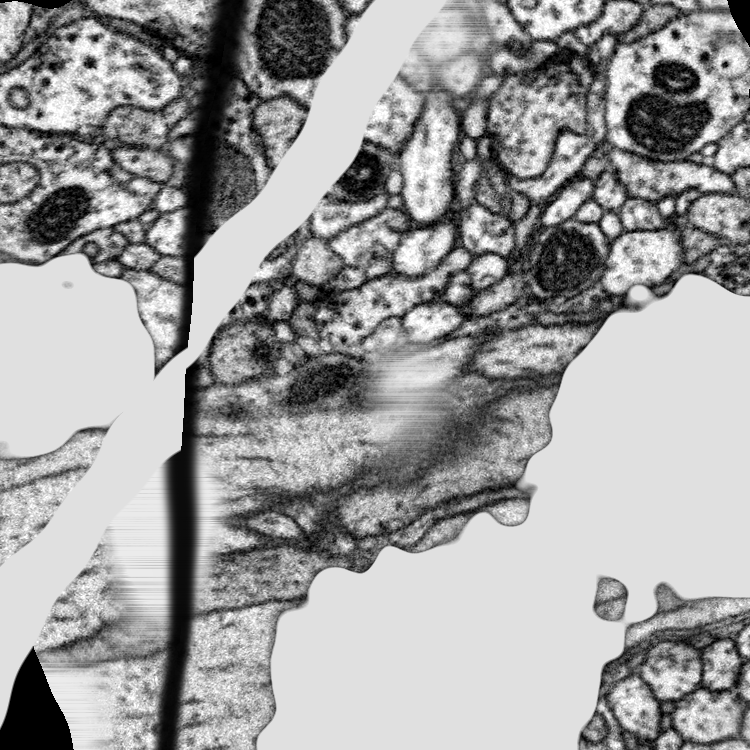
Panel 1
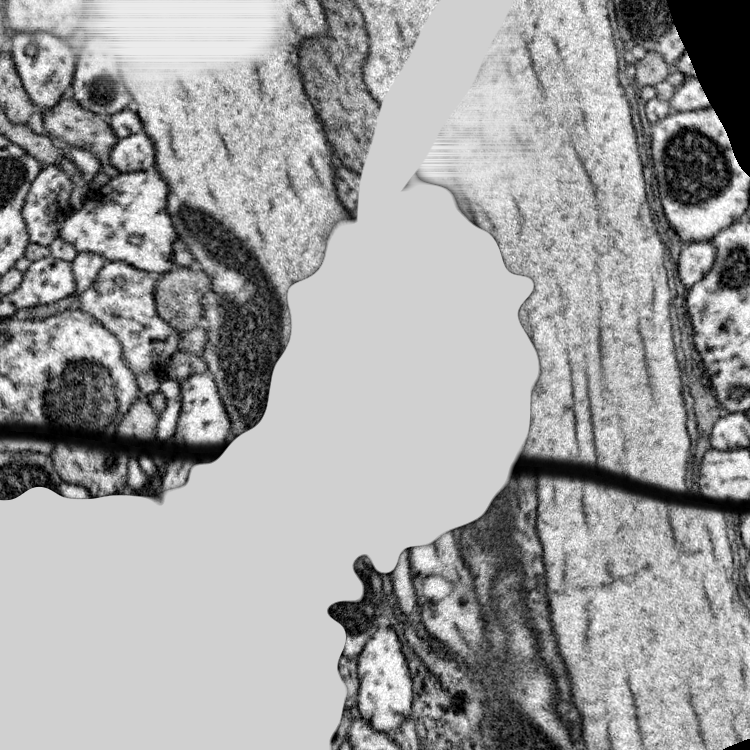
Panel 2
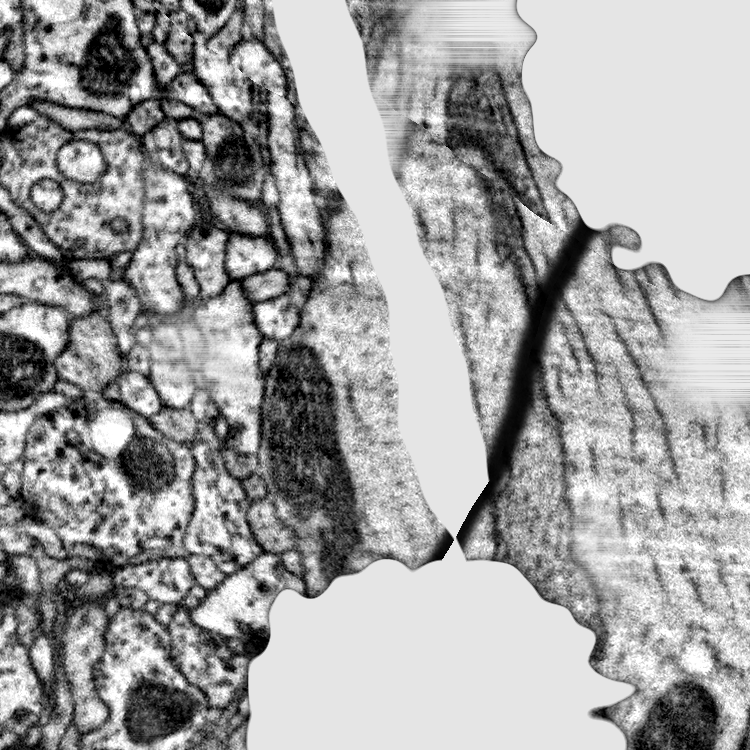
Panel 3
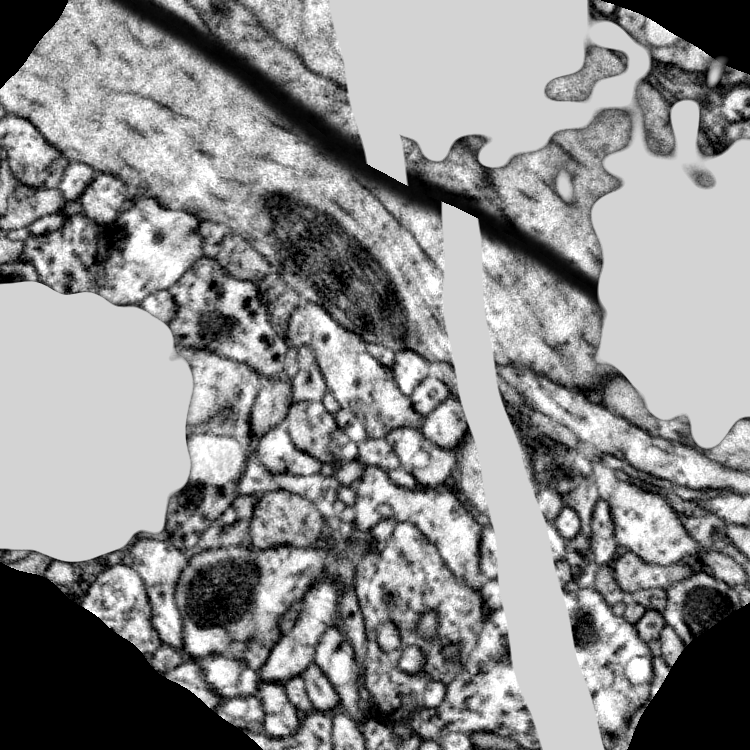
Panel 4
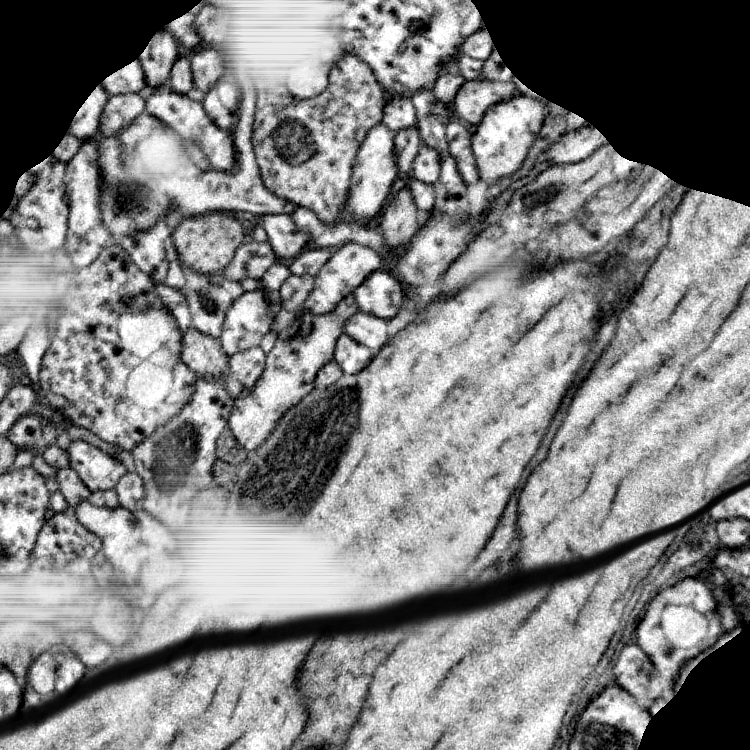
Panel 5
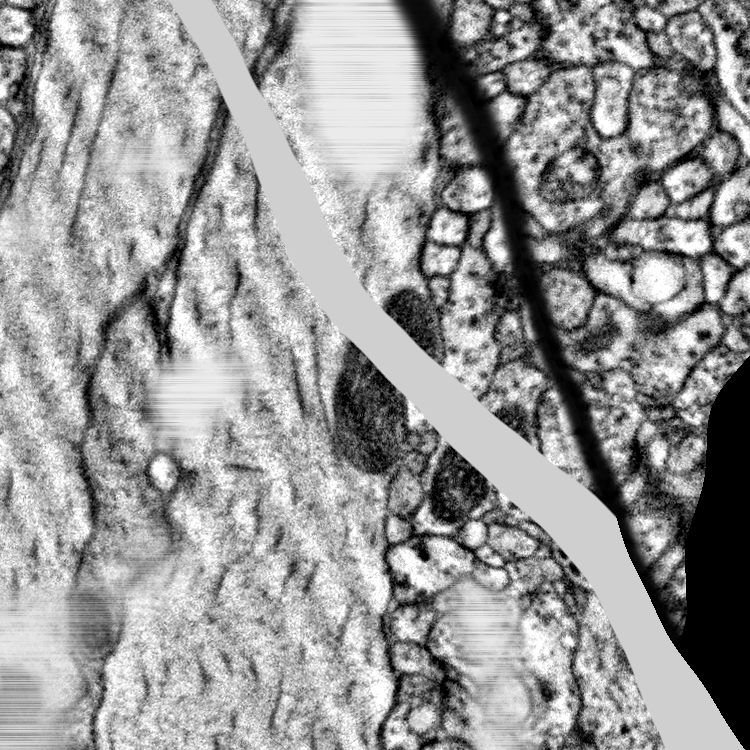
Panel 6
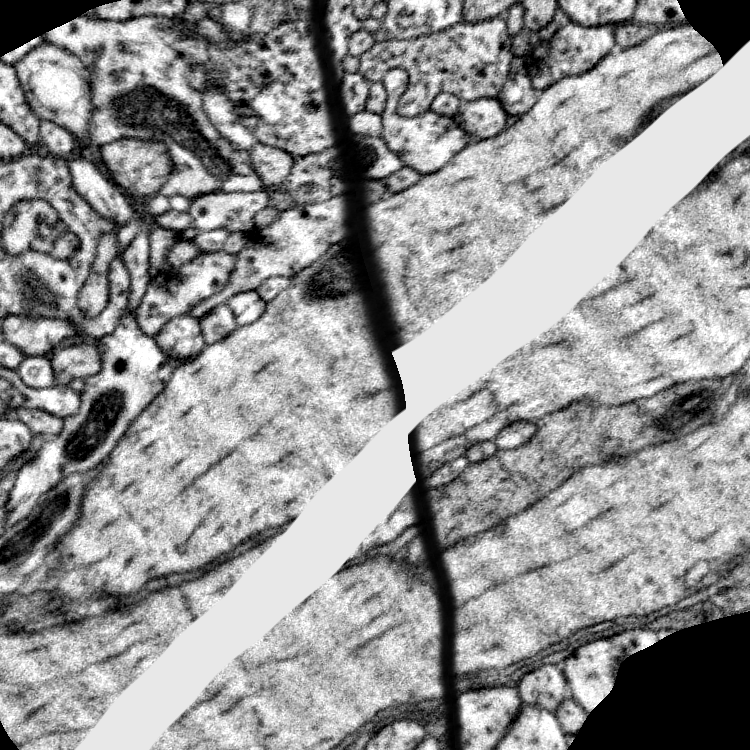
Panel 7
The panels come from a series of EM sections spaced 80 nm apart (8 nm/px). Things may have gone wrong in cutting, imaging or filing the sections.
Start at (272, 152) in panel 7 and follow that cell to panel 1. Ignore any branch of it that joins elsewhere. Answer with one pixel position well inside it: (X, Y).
(313, 263)

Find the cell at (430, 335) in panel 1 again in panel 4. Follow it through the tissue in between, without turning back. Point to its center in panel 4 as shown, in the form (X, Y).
(408, 370)

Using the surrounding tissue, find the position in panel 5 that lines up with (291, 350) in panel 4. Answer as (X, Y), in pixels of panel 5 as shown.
(235, 406)

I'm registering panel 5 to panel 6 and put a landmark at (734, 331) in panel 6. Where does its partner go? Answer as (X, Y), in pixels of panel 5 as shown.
(69, 140)

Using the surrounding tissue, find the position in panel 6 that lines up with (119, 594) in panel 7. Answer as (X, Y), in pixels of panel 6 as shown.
(284, 1)

